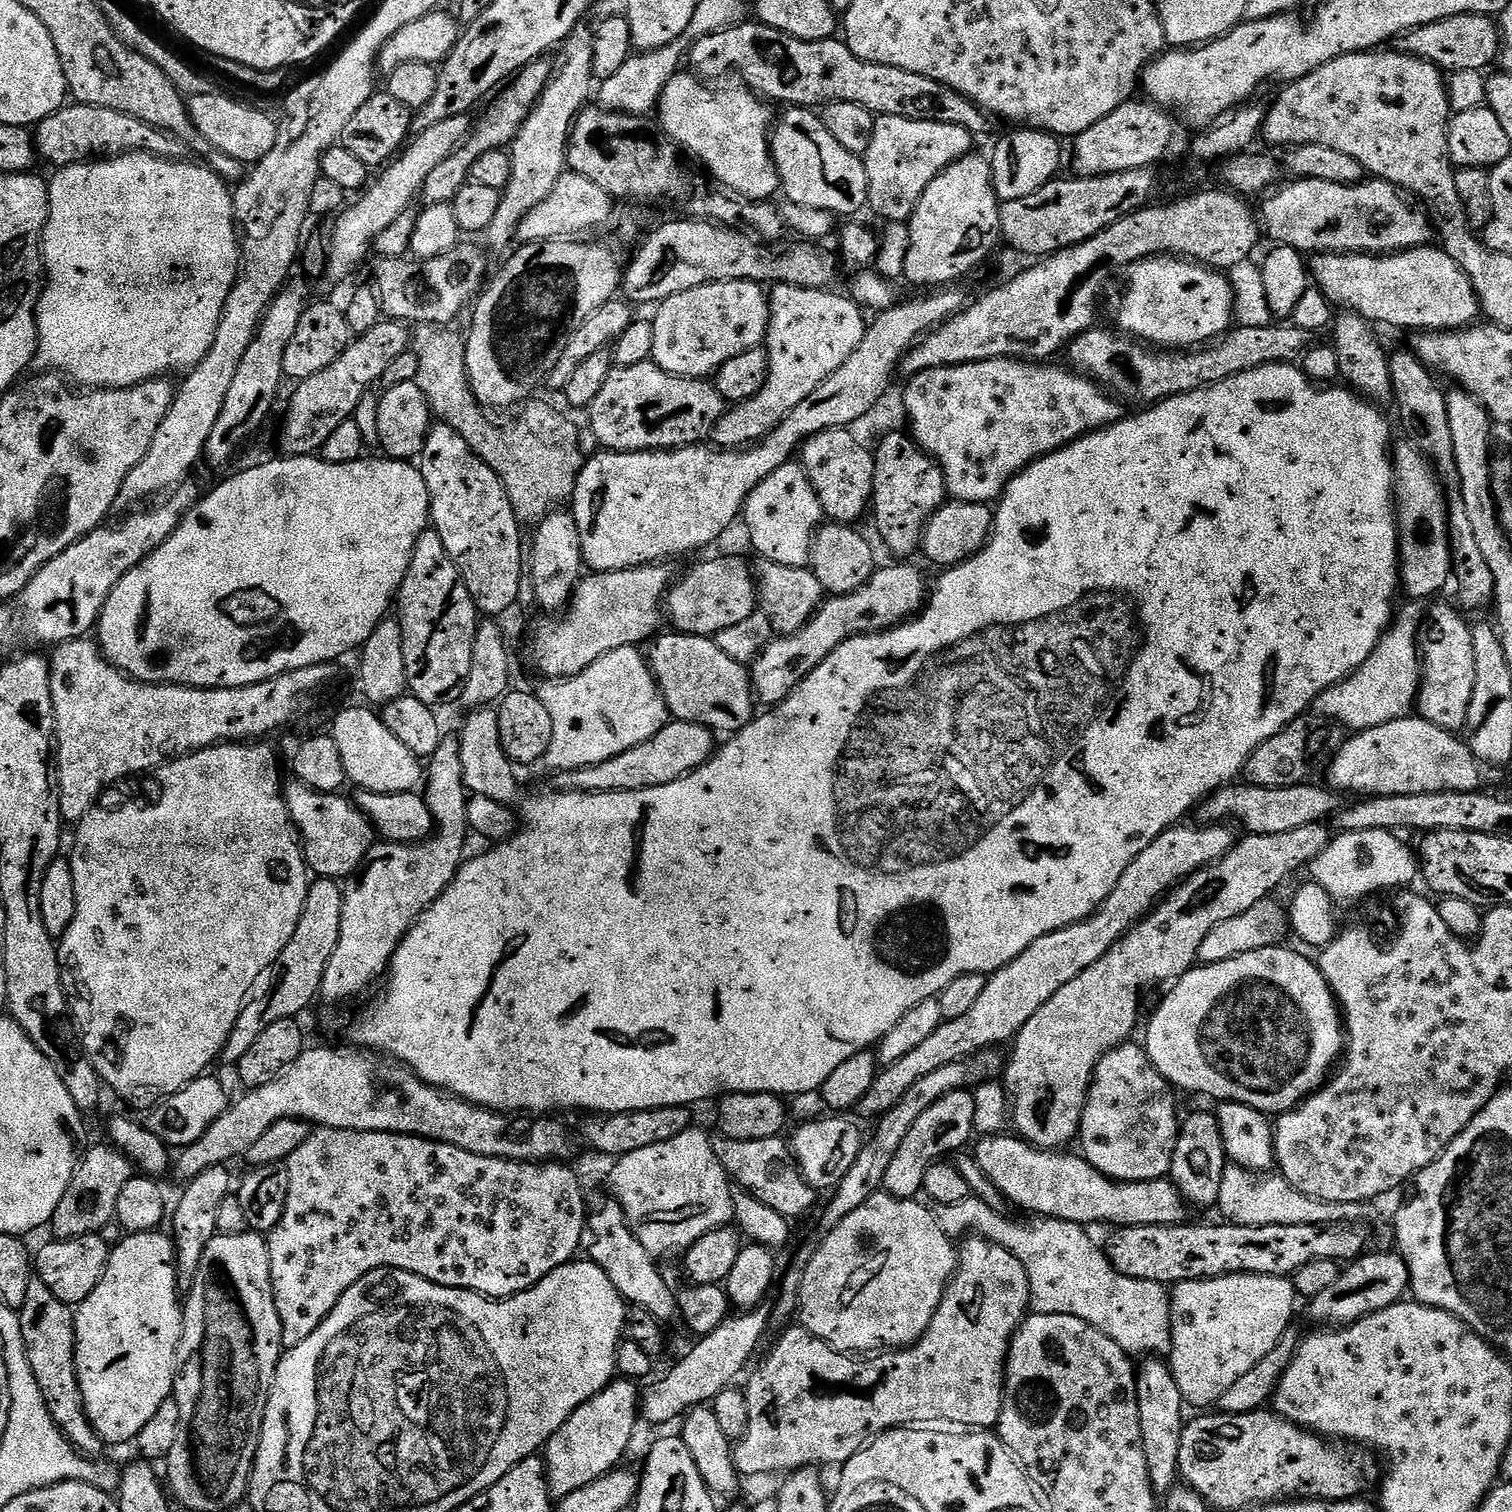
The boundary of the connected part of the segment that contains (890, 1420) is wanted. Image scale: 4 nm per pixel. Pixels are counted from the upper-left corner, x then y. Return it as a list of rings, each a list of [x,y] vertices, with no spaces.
[[[972,1234],[959,1245],[955,1273],[944,1292],[944,1297],[934,1314],[934,1318],[928,1323],[928,1329],[924,1331],[920,1340],[908,1345],[907,1348],[885,1350],[879,1354],[869,1355],[867,1358],[857,1358],[855,1355],[846,1352],[837,1352],[829,1344],[807,1332],[803,1326],[785,1327],[781,1331],[785,1332],[773,1342],[772,1349],[765,1354],[764,1361],[760,1365],[757,1363],[751,1369],[751,1372],[753,1372],[752,1377],[748,1380],[748,1388],[743,1389],[746,1398],[744,1430],[740,1433],[739,1440],[735,1441],[732,1450],[736,1469],[740,1471],[741,1477],[748,1478],[748,1476],[760,1476],[763,1472],[791,1474],[801,1468],[816,1468],[821,1466],[820,1464],[843,1466],[851,1456],[863,1450],[865,1444],[875,1440],[882,1433],[888,1432],[892,1428],[932,1426],[937,1423],[935,1420],[953,1420],[956,1423],[953,1425],[963,1426],[968,1430],[995,1429],[1000,1418],[1000,1404],[1004,1401],[1004,1366],[1008,1362],[1008,1348],[1012,1345],[1012,1335],[1016,1333],[1016,1329],[1020,1327],[1029,1311],[1031,1299],[1030,1278],[1026,1274],[1022,1262],[1018,1262],[1018,1258],[1014,1258],[1014,1254],[1010,1254],[1010,1250]]]

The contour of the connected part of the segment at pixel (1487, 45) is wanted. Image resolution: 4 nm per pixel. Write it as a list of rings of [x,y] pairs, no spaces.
[[[1458,14],[1430,22],[1421,28],[1411,28],[1399,37],[1398,48],[1405,56],[1418,56],[1428,60],[1445,73],[1472,70],[1483,73],[1487,64],[1496,64],[1496,56],[1501,46],[1500,29],[1492,16]]]

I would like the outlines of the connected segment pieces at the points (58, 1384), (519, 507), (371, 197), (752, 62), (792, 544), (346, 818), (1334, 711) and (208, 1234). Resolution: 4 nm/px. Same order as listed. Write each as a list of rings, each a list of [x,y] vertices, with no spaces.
[[[33,1278],[30,1287],[26,1290],[26,1302],[22,1302],[18,1311],[22,1326],[22,1342],[26,1346],[26,1358],[30,1358],[30,1370],[34,1370],[34,1378],[38,1378],[38,1386],[42,1389],[46,1410],[50,1410],[50,1418],[81,1456],[103,1457],[100,1455],[106,1451],[106,1445],[104,1439],[94,1430],[86,1414],[86,1406],[78,1382],[76,1318],[73,1309],[58,1298],[54,1298],[46,1282]]]
[[[424,330],[417,340],[415,337],[414,351],[420,365],[414,383],[428,399],[429,408],[444,408],[446,415],[456,416],[456,433],[466,438],[472,451],[492,467],[494,474],[498,474],[521,525],[535,525],[557,506],[563,505],[560,504],[563,500],[565,503],[572,499],[586,459],[586,452],[580,449],[580,432],[570,417],[543,404],[540,398],[523,405],[525,408],[509,434],[504,428],[488,424],[468,381],[465,337],[448,331],[452,330]]]
[[[468,116],[446,118],[446,122],[438,122],[438,126],[430,126],[430,130],[415,133],[407,141],[406,147],[399,153],[398,158],[393,159],[379,173],[381,176],[377,180],[375,177],[371,181],[370,187],[359,197],[361,200],[357,204],[349,203],[335,217],[336,225],[332,228],[332,237],[327,237],[326,240],[326,276],[332,280],[346,279],[367,258],[368,251],[370,253],[373,251],[379,235],[404,210],[409,209],[412,198],[421,193],[426,178],[434,171],[434,166],[438,166],[446,158],[450,158],[452,151],[459,148],[469,135],[470,120]]]
[[[748,23],[734,24],[695,41],[690,48],[691,71],[705,81],[716,82],[712,80],[726,75],[728,68],[733,68],[757,96],[768,102],[777,100],[783,106],[816,110],[833,102],[854,102],[876,116],[905,116],[922,122],[962,126],[976,138],[992,128],[989,113],[970,98],[958,94],[958,90],[934,82],[934,78],[926,78],[926,74],[866,62],[853,54],[840,38],[803,40],[769,24]]]
[[[789,462],[782,465],[774,474],[770,474],[754,489],[744,504],[742,513],[742,524],[748,527],[748,536],[752,539],[754,547],[760,551],[759,555],[765,560],[774,560],[782,566],[791,568],[805,567],[812,559],[812,538],[816,535],[817,528],[821,527],[825,519],[824,511],[820,505],[818,494],[814,486],[809,482],[799,463]]]
[[[299,782],[285,783],[282,791],[295,831],[302,841],[304,859],[317,877],[337,882],[343,881],[358,870],[362,858],[374,843],[372,823],[361,814],[359,808],[344,794],[315,792]]]
[[[1408,602],[1405,605],[1401,612],[1399,609],[1395,613],[1394,623],[1381,636],[1378,646],[1372,651],[1370,658],[1366,658],[1364,665],[1340,684],[1335,684],[1316,697],[1314,708],[1319,715],[1339,724],[1345,730],[1358,733],[1367,728],[1382,726],[1391,720],[1399,720],[1413,711],[1422,691],[1418,625],[1425,615],[1426,608],[1420,602]]]
[[[227,1167],[211,1168],[198,1178],[187,1181],[183,1185],[184,1193],[176,1204],[176,1209],[171,1209],[170,1235],[172,1243],[176,1245],[176,1282],[181,1293],[187,1294],[192,1289],[194,1278],[198,1274],[198,1262],[202,1262],[202,1254],[206,1252],[206,1246],[218,1235],[218,1206],[222,1206],[222,1198],[230,1195],[234,1188],[232,1176]]]

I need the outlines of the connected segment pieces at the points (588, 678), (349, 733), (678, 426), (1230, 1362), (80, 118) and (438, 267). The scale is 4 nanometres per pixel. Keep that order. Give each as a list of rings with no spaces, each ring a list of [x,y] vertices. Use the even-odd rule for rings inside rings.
[[[639,647],[619,648],[610,650],[610,654],[602,654],[598,662],[594,662],[582,674],[568,676],[564,680],[543,681],[544,685],[538,688],[538,695],[542,706],[550,713],[550,726],[554,726],[552,741],[548,753],[544,755],[543,763],[556,768],[557,773],[598,766],[634,746],[641,741],[639,735],[629,740],[620,741],[607,724],[620,716],[625,708],[632,712],[635,708],[656,708],[656,728],[664,728],[670,723],[670,713],[660,687],[652,676],[645,653]],[[563,720],[573,720],[573,724],[561,727]]]
[[[363,707],[342,709],[330,728],[334,742],[338,742],[338,754],[342,754],[342,766],[348,780],[365,792],[398,794],[413,791],[422,780],[421,757],[410,754],[410,750],[406,750],[406,746],[402,746],[402,742],[398,742],[390,730],[386,730],[379,711]]]
[[[651,360],[638,366],[613,367],[598,398],[590,406],[592,432],[601,449],[610,452],[667,452],[673,448],[700,446],[711,437],[714,426],[724,417],[726,401],[718,394],[715,383],[707,379],[692,380],[662,370]]]
[[[1226,1274],[1209,1280],[1187,1280],[1175,1285],[1172,1298],[1172,1351],[1170,1367],[1172,1377],[1185,1401],[1192,1402],[1195,1396],[1217,1395],[1218,1390],[1228,1388],[1242,1374],[1254,1370],[1254,1366],[1278,1342],[1284,1333],[1293,1327],[1292,1315],[1296,1312],[1298,1297],[1291,1279],[1286,1276],[1266,1274]]]
[[[75,102],[58,109],[35,125],[34,139],[39,159],[43,163],[45,160],[46,163],[53,164],[53,169],[56,170],[69,168],[72,164],[112,160],[127,152],[146,151],[163,160],[175,160],[183,157],[183,152],[186,152],[185,145],[179,143],[176,136],[142,122],[142,118],[134,118],[134,114],[122,114],[118,110]]]
[[[460,242],[449,252],[442,253],[438,257],[421,259],[417,262],[412,258],[403,259],[381,259],[380,265],[376,268],[376,284],[374,291],[380,298],[380,307],[383,315],[390,320],[401,322],[411,322],[420,326],[448,326],[452,319],[471,305],[479,297],[486,284],[488,272],[488,260],[484,257],[484,252],[480,248],[475,248],[472,244]]]

